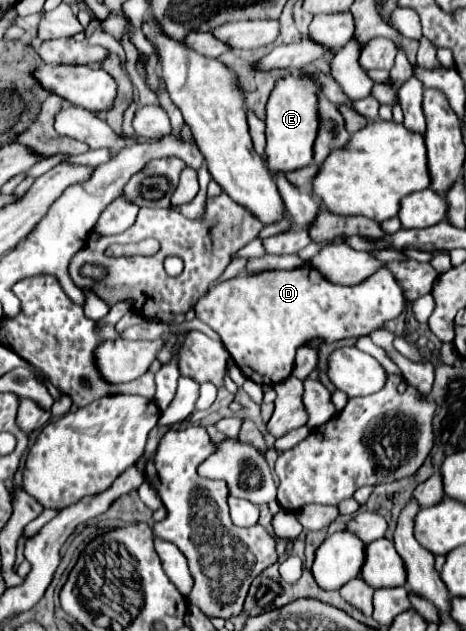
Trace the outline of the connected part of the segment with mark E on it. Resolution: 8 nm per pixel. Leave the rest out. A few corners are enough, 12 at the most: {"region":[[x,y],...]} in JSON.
{"region":[[279,79],[267,103],[271,173],[313,159],[317,85]]}

